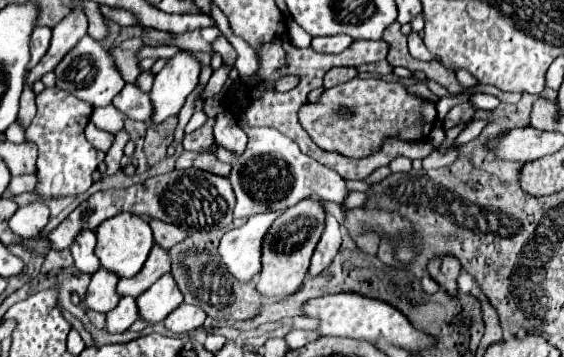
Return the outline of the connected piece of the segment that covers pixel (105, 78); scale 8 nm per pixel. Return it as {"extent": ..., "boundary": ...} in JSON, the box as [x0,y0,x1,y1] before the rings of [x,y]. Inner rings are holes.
{"extent":[55,35,125,107],"boundary":[[[85,35],[63,57],[63,61],[55,67],[55,75],[57,75],[57,85],[59,87],[63,87],[65,91],[71,91],[75,97],[79,97],[81,101],[87,101],[95,107],[109,105],[113,101],[113,97],[125,87],[125,81],[123,81],[119,69],[115,67],[115,59],[111,57],[111,53],[107,49],[103,49],[101,43],[97,43],[89,35]]]}

